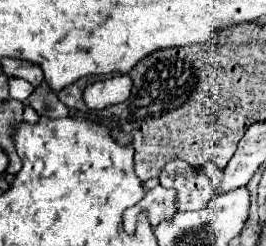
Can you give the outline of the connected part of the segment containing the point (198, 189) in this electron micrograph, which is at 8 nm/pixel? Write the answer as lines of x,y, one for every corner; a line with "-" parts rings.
181,159
169,161
163,167
159,181
163,187
177,189
177,205
181,211
205,207
211,201
213,187
215,187
207,179
203,169
197,169

